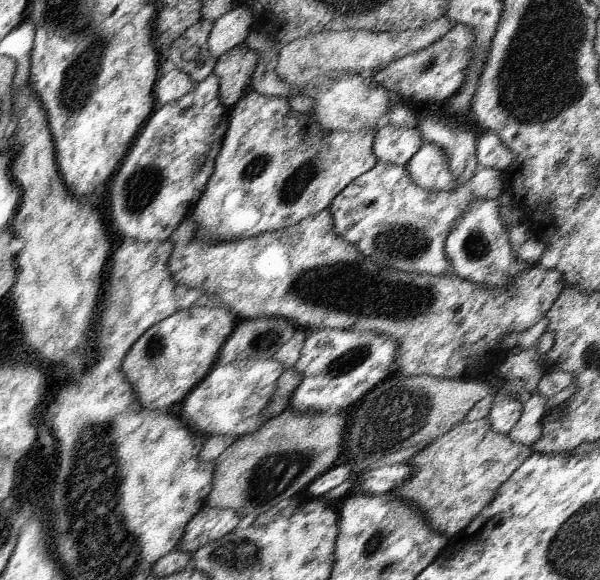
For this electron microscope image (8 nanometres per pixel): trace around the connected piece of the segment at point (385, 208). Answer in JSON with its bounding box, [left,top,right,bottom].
[327,162,501,276]

